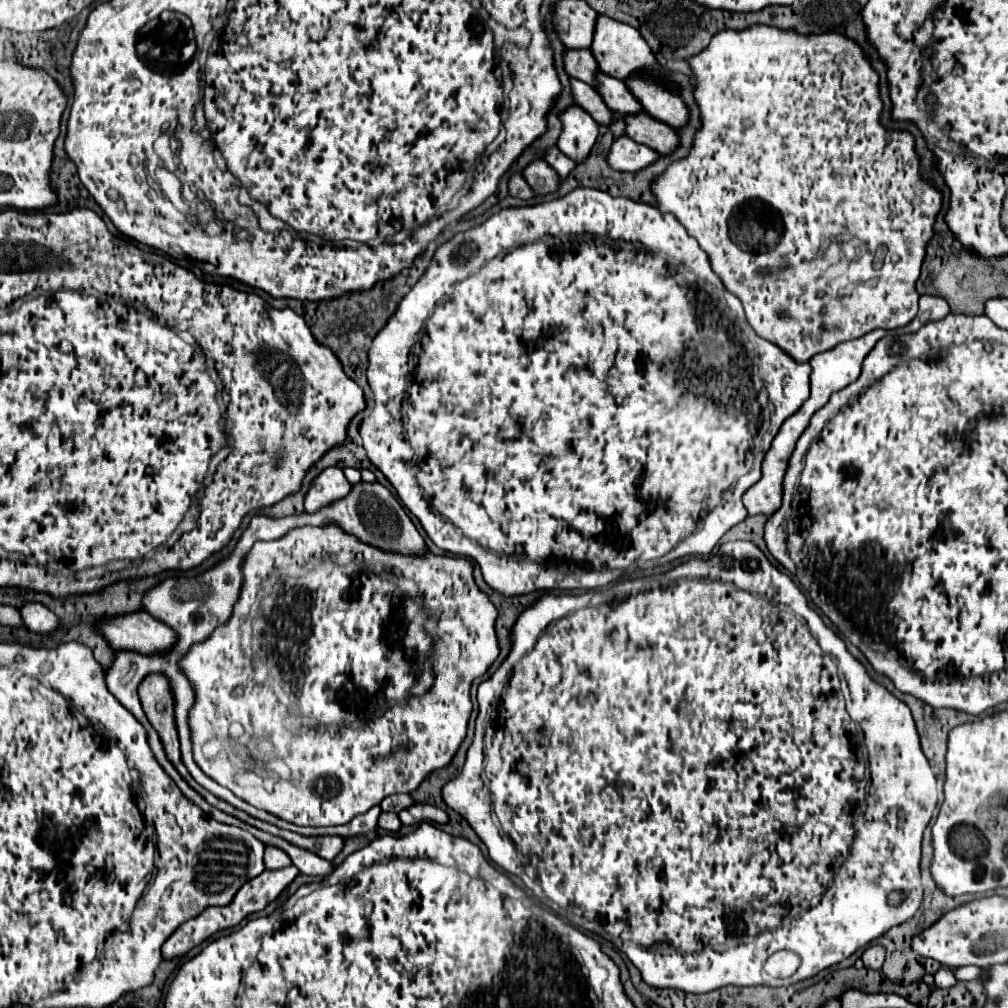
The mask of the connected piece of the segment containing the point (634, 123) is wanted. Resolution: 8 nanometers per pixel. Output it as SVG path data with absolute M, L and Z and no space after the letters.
M646 112L626 118L626 134L634 142L646 144L662 156L672 154L678 148L678 140L680 140L678 132L672 126L654 120Z

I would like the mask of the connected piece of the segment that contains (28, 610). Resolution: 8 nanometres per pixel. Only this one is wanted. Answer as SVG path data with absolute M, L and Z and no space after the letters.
M28 602L20 608L20 614L24 618L24 624L30 628L30 632L38 632L38 634L50 634L58 628L58 618L56 614L52 614L46 606L36 604L36 602Z

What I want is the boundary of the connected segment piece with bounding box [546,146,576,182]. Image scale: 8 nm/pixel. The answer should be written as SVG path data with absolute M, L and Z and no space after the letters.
M556 146L548 150L546 158L548 158L548 164L556 170L556 174L558 174L558 178L560 178L560 182L564 182L564 180L568 178L568 174L572 172L572 168L576 166L576 164L574 164L572 160L568 160L568 156L564 156Z

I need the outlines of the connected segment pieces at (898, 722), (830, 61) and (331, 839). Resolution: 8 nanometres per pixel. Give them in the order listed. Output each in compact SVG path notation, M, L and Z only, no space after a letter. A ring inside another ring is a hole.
M726 542L720 546L718 554L710 558L692 558L666 574L622 580L602 592L588 592L582 596L544 594L518 616L510 632L510 646L512 648L500 668L478 686L479 714L472 746L468 750L462 774L442 788L442 798L452 810L468 820L472 830L486 844L494 864L516 876L518 864L524 864L526 876L543 891L533 894L536 901L545 901L546 892L552 908L560 912L558 916L612 942L640 970L646 984L654 988L678 988L692 994L710 992L728 984L796 984L850 958L858 948L870 944L890 928L910 920L920 908L922 840L924 828L928 826L938 804L938 786L936 776L920 748L910 708L890 694L882 684L870 678L866 668L848 652L842 638L838 638L822 622L818 612L806 604L806 598L798 586L784 572L772 566L756 544ZM614 588L640 590L630 590L628 596L616 596ZM842 682L846 682L850 690L848 708ZM864 742L870 754L872 786L866 796L864 818L862 822L854 822L858 818L858 800L862 798L862 792L866 792ZM482 768L488 778L492 800L482 782ZM892 890L900 890L904 894L902 906L898 908L886 904L886 894ZM778 950L790 950L798 954L800 968L794 976L774 982L770 976L766 976L764 962Z
M752 26L742 32L718 32L711 39L710 46L690 60L690 66L696 78L694 96L702 110L702 130L696 134L690 156L672 162L672 166L652 184L652 192L658 198L658 208L674 214L690 232L690 236L696 238L700 248L710 256L712 270L720 276L726 290L740 298L746 318L756 334L780 346L794 360L808 362L812 356L826 352L840 342L856 340L876 328L894 330L910 324L918 312L920 296L916 292L916 280L924 260L924 244L928 244L932 238L932 224L942 206L942 194L928 182L920 182L920 158L914 154L914 138L908 132L888 132L880 126L882 102L878 94L878 74L870 68L870 62L864 58L860 46L840 34L800 36L780 32L778 28L770 26ZM744 246L776 248L772 248L772 252L742 252Z
M236 808L236 812L234 812L234 816L236 816L238 820L242 820L242 822L250 824L250 826L256 826L256 828L260 828L260 830L264 830L264 832L270 832L270 834L274 834L274 836L280 836L280 838L284 838L284 840L288 840L288 842L292 842L292 844L298 844L298 846L302 846L302 848L308 848L310 852L316 852L318 856L324 856L326 860L334 860L334 858L340 854L342 846L344 846L344 838L342 838L342 836L314 836L314 838L300 836L300 834L296 834L296 832L282 830L282 828L272 826L272 824L268 824L268 822L256 820L256 818L248 816L246 812L240 812L238 808Z

